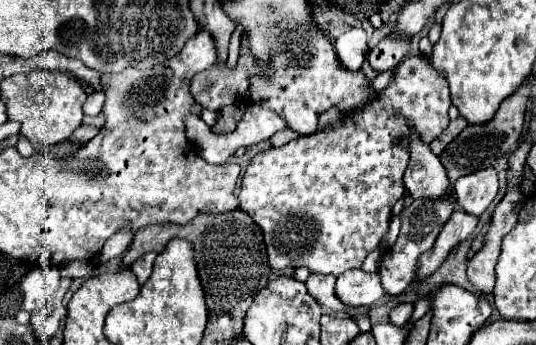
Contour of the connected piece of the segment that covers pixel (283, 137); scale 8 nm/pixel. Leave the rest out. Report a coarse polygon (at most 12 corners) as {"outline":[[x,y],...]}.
{"outline":[[282,129],[272,135],[270,143],[286,145],[302,135],[292,129]]}

